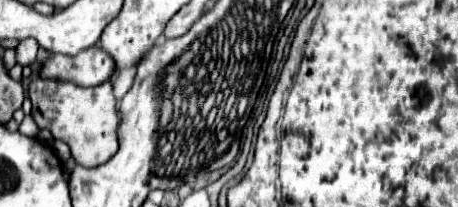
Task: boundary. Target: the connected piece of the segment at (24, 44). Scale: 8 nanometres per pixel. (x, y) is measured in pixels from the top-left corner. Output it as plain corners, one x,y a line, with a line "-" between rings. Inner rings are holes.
24,38
20,40
20,44
16,46
16,58
18,58
18,64
22,66
28,66
36,60
36,52
38,52
38,42
34,38

